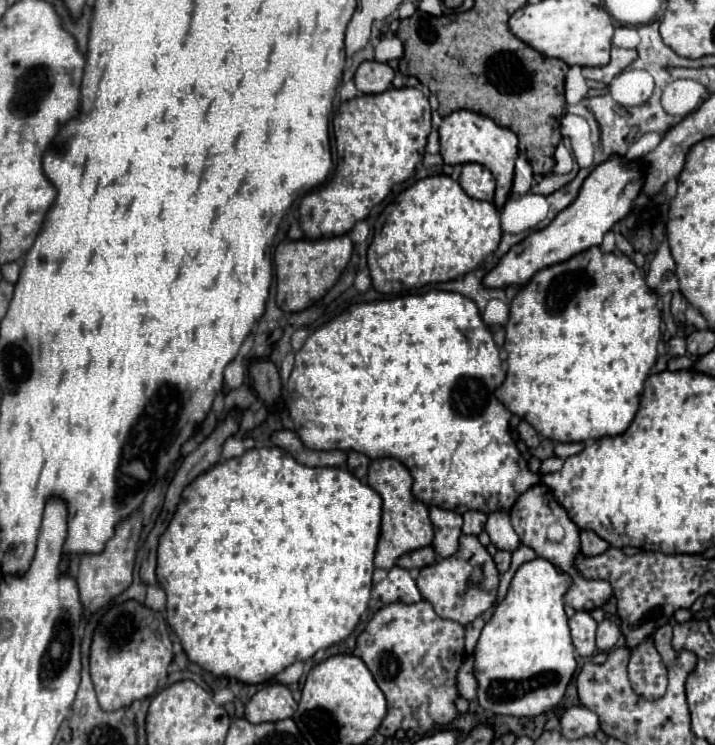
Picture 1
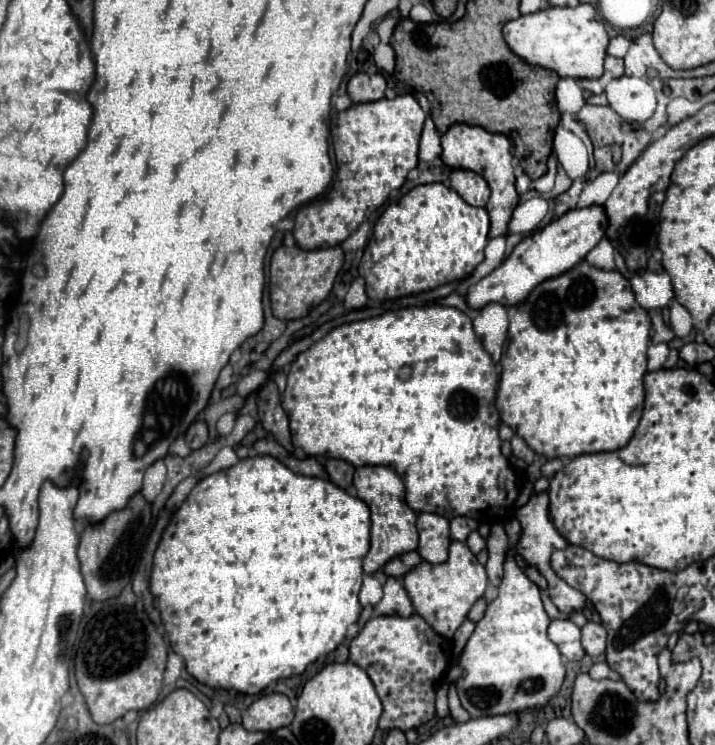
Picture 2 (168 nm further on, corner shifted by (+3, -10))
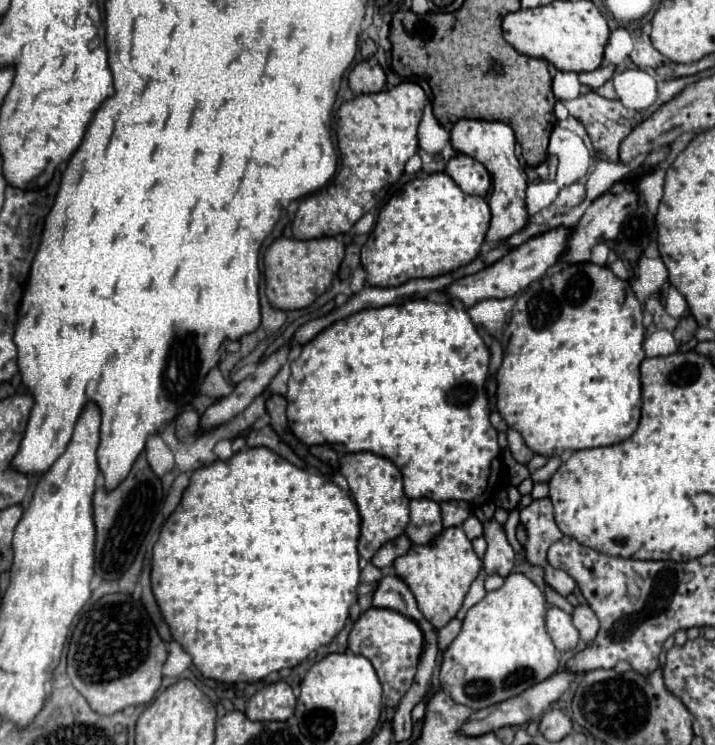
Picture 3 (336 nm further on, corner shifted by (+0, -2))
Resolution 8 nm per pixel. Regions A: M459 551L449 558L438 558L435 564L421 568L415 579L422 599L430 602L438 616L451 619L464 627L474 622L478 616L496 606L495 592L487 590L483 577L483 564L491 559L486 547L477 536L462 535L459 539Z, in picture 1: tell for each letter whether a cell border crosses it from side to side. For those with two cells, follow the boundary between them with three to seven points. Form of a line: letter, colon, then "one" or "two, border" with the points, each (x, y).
A: one

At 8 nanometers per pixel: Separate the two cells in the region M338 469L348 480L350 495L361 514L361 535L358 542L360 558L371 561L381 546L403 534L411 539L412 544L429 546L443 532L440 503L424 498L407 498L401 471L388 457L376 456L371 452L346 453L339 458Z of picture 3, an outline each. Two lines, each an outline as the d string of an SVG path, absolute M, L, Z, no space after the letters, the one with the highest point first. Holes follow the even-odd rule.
M371 452L346 453L339 458L338 469L350 485L350 495L361 514L361 535L358 542L360 558L371 561L377 550L387 542L405 534L410 519L410 499L405 496L401 471L388 457Z
M410 499L410 519L405 534L412 544L433 545L435 538L443 532L443 517L440 503L434 500Z

